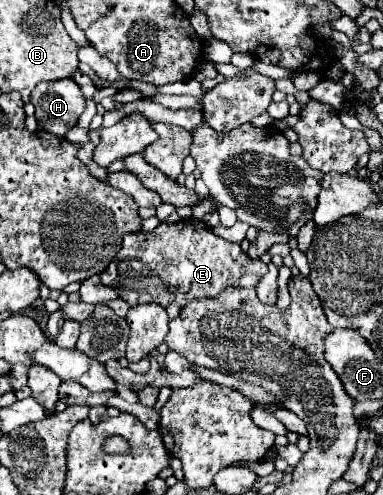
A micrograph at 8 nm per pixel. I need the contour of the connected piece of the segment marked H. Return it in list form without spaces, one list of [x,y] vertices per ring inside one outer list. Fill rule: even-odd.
[[[73,79],[39,83],[31,91],[31,103],[39,119],[39,129],[63,137],[85,111],[85,97]]]

